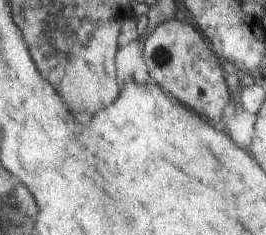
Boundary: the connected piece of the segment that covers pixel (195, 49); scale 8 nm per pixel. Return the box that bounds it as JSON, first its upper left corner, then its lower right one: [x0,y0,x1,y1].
[142,18,237,120]

